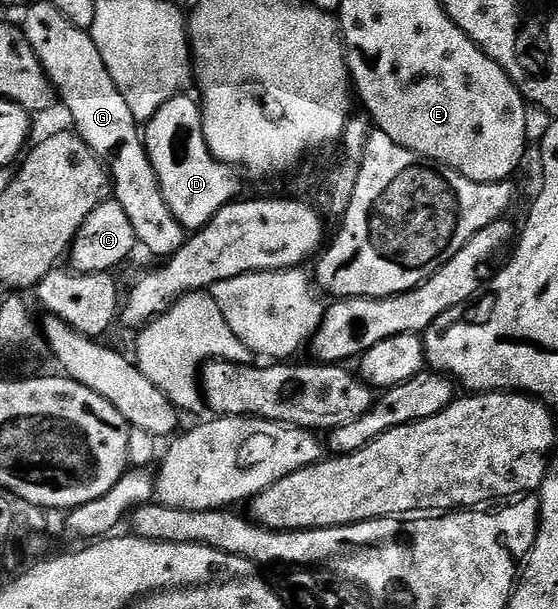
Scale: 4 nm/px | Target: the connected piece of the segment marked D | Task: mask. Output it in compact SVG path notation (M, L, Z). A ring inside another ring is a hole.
M182 93L161 107L152 119L144 123L143 137L145 151L149 153L149 159L155 168L155 176L159 176L159 188L163 192L163 200L167 200L167 208L175 212L175 220L179 220L186 232L198 232L205 229L224 206L238 201L242 175L234 167L217 161L209 150L203 136L203 116L198 99L189 97L188 93Z

